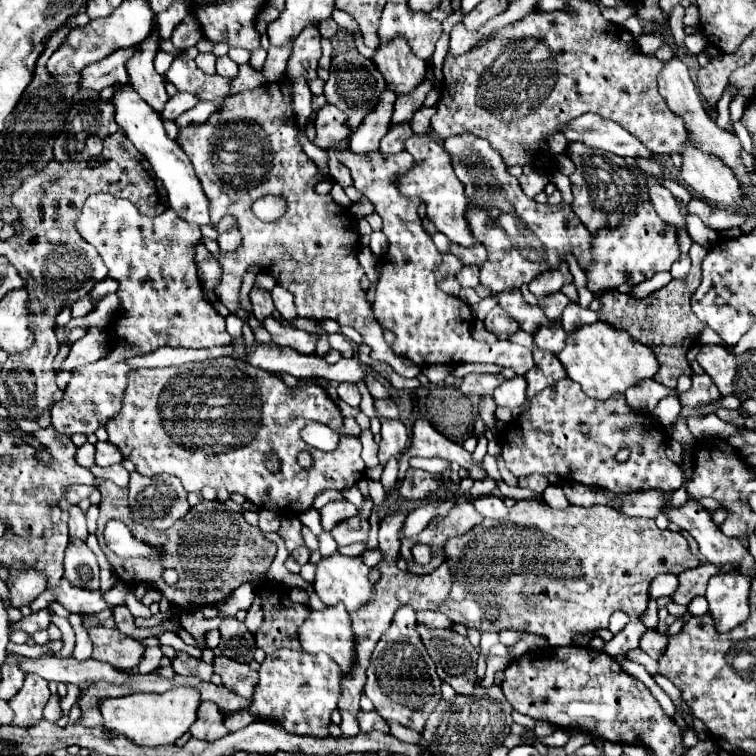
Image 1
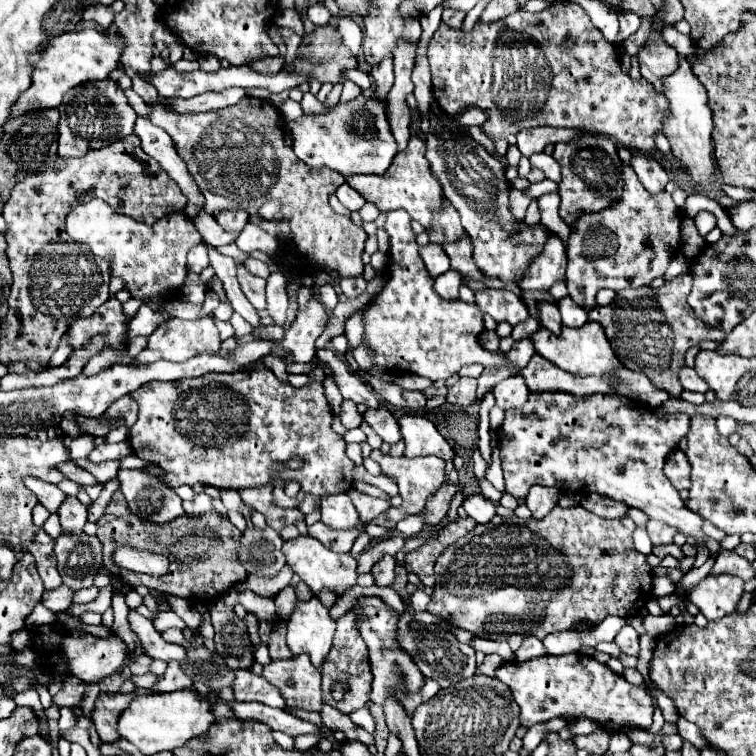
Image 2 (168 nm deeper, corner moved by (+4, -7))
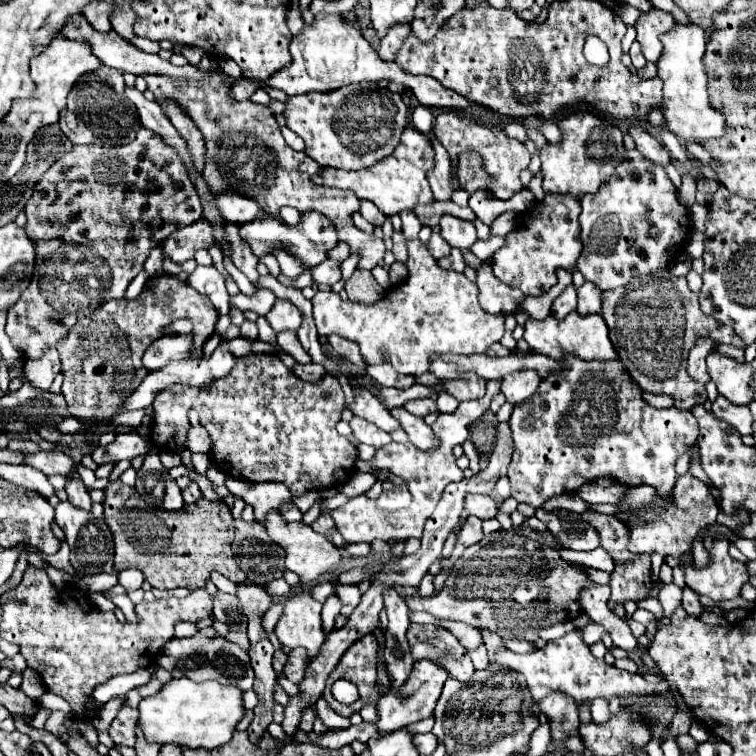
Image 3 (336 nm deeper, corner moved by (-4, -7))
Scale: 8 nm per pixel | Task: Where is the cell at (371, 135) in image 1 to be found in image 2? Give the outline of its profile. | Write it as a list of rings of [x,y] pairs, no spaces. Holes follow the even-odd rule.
[[[392,55],[384,57],[382,63],[374,65],[372,71],[370,71],[370,77],[372,77],[372,81],[374,81],[374,97],[376,97],[376,101],[384,103],[384,101],[386,101],[386,95],[388,95],[388,91],[392,89],[392,83],[394,83]]]

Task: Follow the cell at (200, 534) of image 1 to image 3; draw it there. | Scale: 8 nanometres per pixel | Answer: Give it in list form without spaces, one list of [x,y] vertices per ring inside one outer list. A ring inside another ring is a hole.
[[[112,481],[104,489],[104,519],[108,527],[114,533],[114,545],[116,545],[116,569],[140,569],[146,575],[146,581],[154,589],[174,589],[174,587],[186,587],[190,591],[200,589],[206,585],[206,579],[210,579],[212,571],[218,571],[226,575],[230,581],[240,583],[246,581],[246,575],[234,561],[232,553],[232,539],[234,539],[234,525],[232,525],[232,513],[224,501],[208,501],[200,497],[194,503],[186,503],[180,513],[154,513],[138,491],[130,485],[124,485],[122,481]]]

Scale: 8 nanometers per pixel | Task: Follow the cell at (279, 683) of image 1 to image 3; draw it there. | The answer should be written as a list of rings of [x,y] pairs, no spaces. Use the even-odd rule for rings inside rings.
[[[292,649],[288,653],[288,661],[286,661],[286,667],[284,667],[284,675],[294,681],[294,683],[300,683],[302,677],[304,677],[304,669],[308,665],[308,655],[306,655],[306,649]]]

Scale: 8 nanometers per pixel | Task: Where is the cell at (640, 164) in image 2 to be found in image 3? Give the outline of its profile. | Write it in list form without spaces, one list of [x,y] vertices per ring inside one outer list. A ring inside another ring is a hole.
[[[630,127],[628,133],[632,135],[632,139],[634,139],[634,143],[636,143],[636,149],[638,149],[640,153],[644,153],[646,159],[650,159],[650,161],[654,161],[654,163],[658,163],[658,165],[662,165],[662,167],[670,163],[670,153],[664,149],[664,145],[662,145],[656,137],[652,137],[648,131],[644,131],[642,127]]]

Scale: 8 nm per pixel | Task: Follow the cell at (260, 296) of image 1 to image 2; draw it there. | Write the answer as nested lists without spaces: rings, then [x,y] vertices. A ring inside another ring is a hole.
[[[238,265],[238,281],[240,281],[240,287],[242,287],[244,295],[248,297],[248,301],[250,301],[258,311],[266,309],[266,295],[264,295],[266,281],[260,279],[260,277],[250,275],[242,265]]]

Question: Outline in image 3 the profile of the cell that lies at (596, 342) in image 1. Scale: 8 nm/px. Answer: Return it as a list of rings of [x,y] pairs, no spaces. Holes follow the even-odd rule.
[[[576,311],[568,313],[564,319],[556,319],[554,315],[548,315],[544,321],[536,321],[532,317],[528,317],[526,321],[526,331],[524,331],[524,339],[530,345],[532,351],[542,353],[552,357],[554,361],[562,361],[562,353],[572,353],[584,361],[608,361],[608,359],[616,359],[616,349],[610,343],[608,337],[608,327],[604,325],[604,319],[600,315],[578,315]]]

